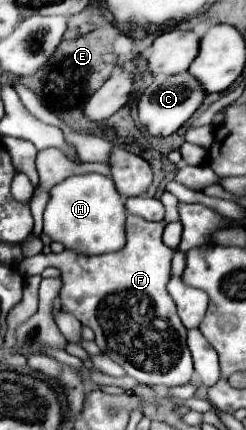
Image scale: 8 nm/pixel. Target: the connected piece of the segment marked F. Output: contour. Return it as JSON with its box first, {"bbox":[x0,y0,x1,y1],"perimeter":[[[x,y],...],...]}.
{"bbox":[18,192,193,388],"perimeter":[[[164,192],[160,200],[167,206],[167,218],[163,222],[149,222],[141,216],[129,214],[127,244],[117,252],[83,256],[65,248],[61,253],[23,258],[18,270],[31,277],[48,267],[59,268],[63,278],[63,290],[59,296],[61,308],[77,316],[81,324],[95,332],[95,344],[101,348],[101,352],[139,382],[171,388],[191,380],[193,360],[187,348],[187,328],[179,320],[175,302],[167,292],[173,250],[161,240],[165,224],[177,220],[177,198],[171,192]]]}

